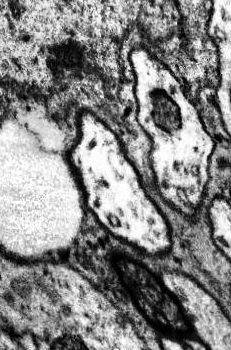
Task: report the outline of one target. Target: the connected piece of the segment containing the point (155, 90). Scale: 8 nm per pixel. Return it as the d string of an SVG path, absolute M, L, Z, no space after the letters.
M135 48L131 52L131 64L133 64L133 72L135 72L135 94L137 94L137 102L139 102L139 124L151 138L149 160L151 160L151 168L155 174L157 190L167 204L171 204L175 210L185 214L187 220L193 220L195 212L201 204L201 198L205 194L207 180L209 180L207 168L209 168L209 156L213 152L213 138L205 132L199 112L197 112L195 104L185 96L181 82L159 60L155 60L147 50Z

